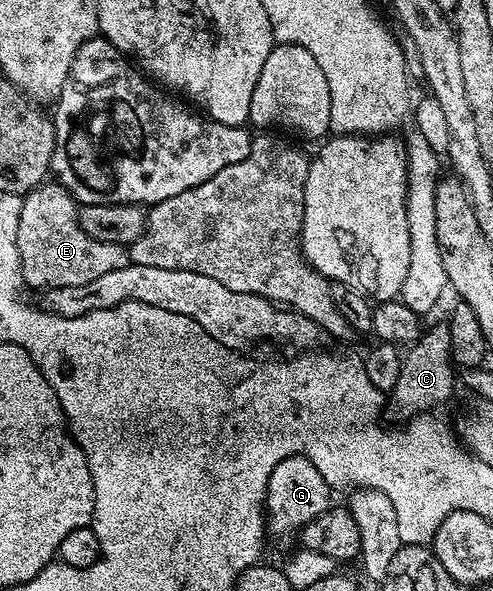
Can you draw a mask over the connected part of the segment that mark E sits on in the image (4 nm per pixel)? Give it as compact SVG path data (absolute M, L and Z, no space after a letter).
M43 183L22 197L20 227L16 227L16 247L20 251L22 279L37 291L56 287L80 287L100 279L108 271L128 264L128 249L116 243L100 243L80 227L80 206L63 185Z

